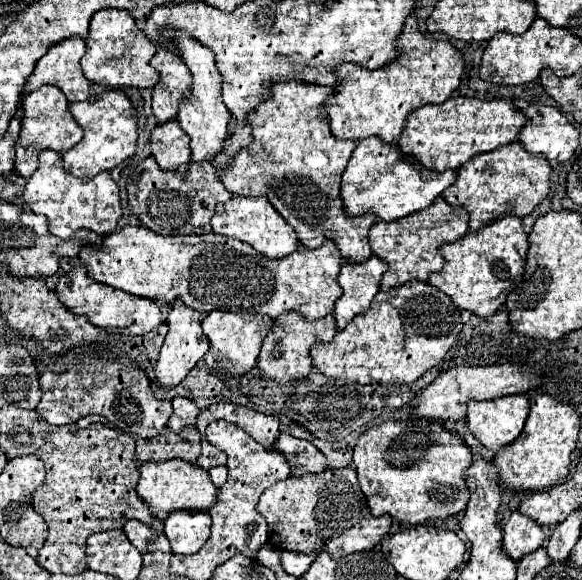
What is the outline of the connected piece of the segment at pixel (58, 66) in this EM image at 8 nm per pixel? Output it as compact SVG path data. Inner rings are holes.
M68 37L56 43L38 63L24 85L24 95L42 85L56 85L70 103L84 101L90 95L90 81L80 69L86 41L82 37Z

